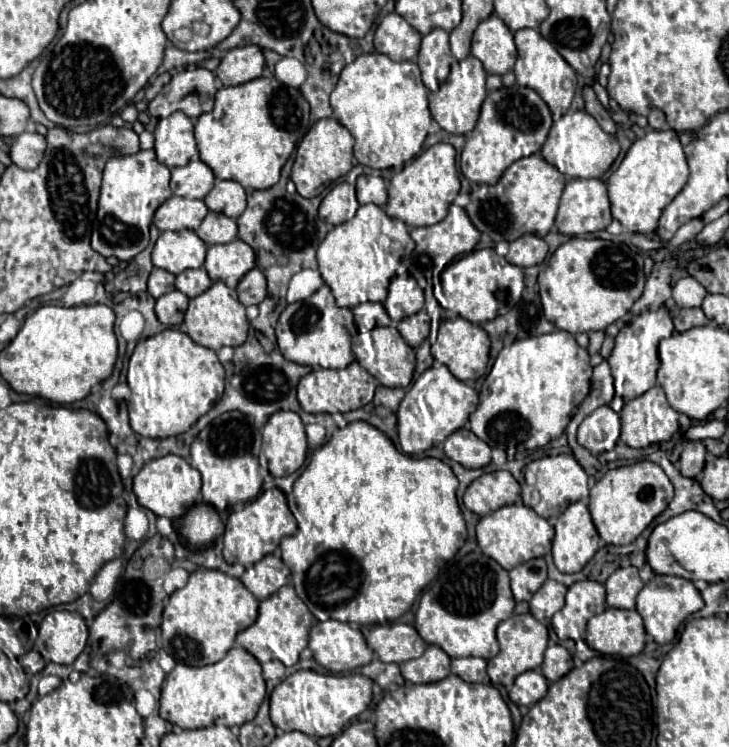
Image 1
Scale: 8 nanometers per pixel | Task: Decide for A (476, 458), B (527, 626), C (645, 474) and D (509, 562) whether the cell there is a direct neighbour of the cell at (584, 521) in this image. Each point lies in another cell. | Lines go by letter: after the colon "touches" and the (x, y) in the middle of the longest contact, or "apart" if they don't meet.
A: apart
B: apart
C: touches (593, 523)
D: touches (553, 536)

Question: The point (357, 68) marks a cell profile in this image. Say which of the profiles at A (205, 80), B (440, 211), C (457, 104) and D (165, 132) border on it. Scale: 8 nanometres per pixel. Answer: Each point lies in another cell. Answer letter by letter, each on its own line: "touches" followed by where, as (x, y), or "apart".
A: apart
B: touches (407, 162)
C: touches (429, 108)
D: apart

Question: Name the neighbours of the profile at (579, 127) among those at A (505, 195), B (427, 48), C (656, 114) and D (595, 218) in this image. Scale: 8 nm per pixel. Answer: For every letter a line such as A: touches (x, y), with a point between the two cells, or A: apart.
A: touches (553, 166)
B: apart
C: apart
D: touches (583, 178)

